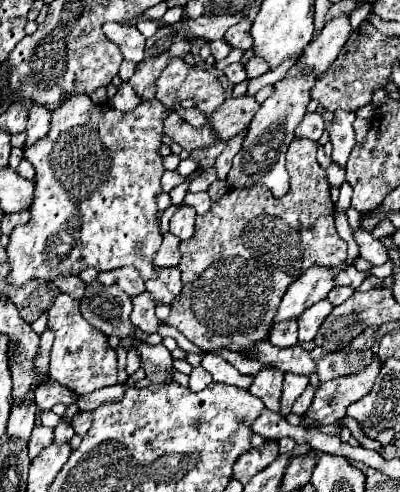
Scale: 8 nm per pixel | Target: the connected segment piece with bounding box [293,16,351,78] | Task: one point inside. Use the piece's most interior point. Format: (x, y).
(323, 51)

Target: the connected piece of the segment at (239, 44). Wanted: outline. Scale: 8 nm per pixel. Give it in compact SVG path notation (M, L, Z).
M242 18L231 30L225 34L225 42L231 48L241 48L241 50L249 50L253 41L250 35L252 22L248 18Z

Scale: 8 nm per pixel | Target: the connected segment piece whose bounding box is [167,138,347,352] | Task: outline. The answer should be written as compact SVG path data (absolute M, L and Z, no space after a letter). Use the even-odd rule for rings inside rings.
M295 138L289 144L287 150L287 172L291 178L291 186L289 192L283 198L275 198L273 194L269 194L267 188L251 188L251 190L235 190L231 188L219 202L211 204L211 210L207 216L197 216L197 226L195 226L195 234L189 240L183 240L179 244L179 252L181 252L181 262L179 262L179 270L183 276L183 290L179 294L179 300L175 300L175 304L171 304L171 316L167 320L167 324L175 326L179 332L183 332L183 336L187 340L191 340L193 344L197 344L203 350L239 350L239 348L247 348L247 344L255 344L255 340L263 340L269 336L271 330L271 320L275 316L275 308L279 304L279 300L283 298L283 292L289 288L289 284L293 280L297 280L307 268L311 266L339 266L343 264L343 260L347 258L347 244L345 240L341 240L337 228L335 228L335 206L329 198L329 184L327 184L327 176L325 176L325 168L319 166L317 158L315 158L315 150L317 150L317 142L311 142L307 138Z

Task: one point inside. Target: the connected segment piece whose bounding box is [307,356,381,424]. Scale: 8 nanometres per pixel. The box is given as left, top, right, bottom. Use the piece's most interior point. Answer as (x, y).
(331, 400)

